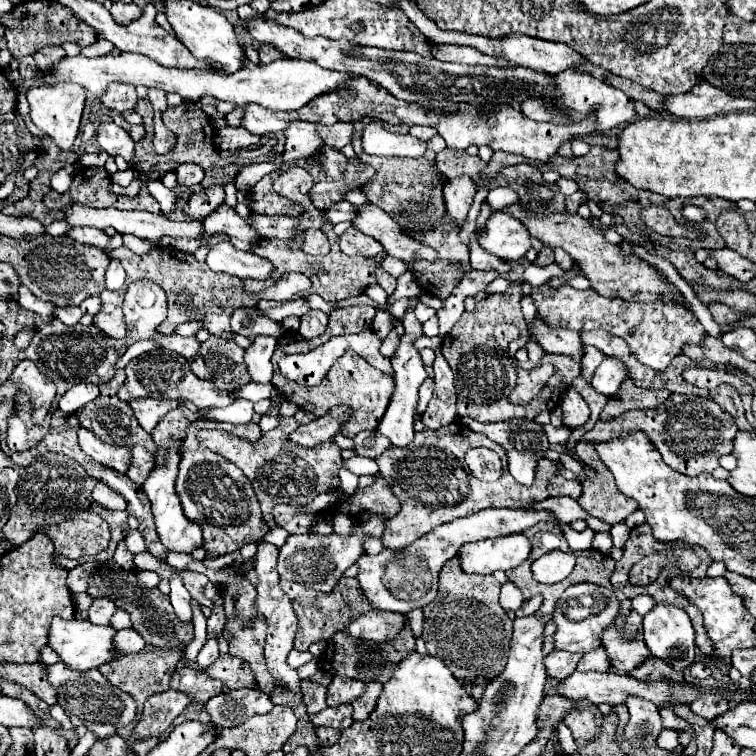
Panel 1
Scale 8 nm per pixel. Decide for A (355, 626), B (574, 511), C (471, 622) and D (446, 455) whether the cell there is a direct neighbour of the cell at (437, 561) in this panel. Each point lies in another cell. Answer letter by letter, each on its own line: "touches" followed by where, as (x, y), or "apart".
A: touches (389, 611)
B: touches (544, 511)
C: touches (438, 581)
D: touches (453, 520)

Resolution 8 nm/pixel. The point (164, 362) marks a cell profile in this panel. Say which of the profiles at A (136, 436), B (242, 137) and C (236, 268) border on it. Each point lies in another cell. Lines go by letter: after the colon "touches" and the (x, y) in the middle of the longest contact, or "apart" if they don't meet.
A: touches (119, 388)
B: apart
C: apart

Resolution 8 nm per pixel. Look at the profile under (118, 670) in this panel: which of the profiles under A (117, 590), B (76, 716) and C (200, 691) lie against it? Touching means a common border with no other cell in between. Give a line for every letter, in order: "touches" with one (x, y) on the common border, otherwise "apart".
A: touches (165, 646)
B: touches (120, 689)
C: touches (171, 678)

